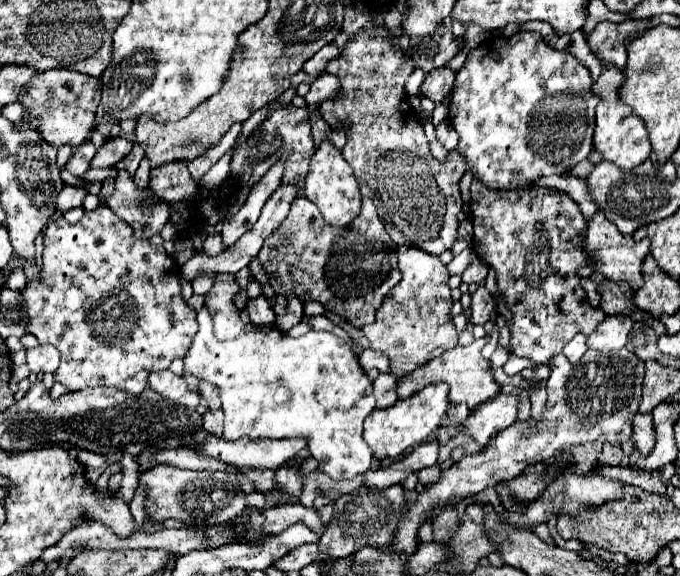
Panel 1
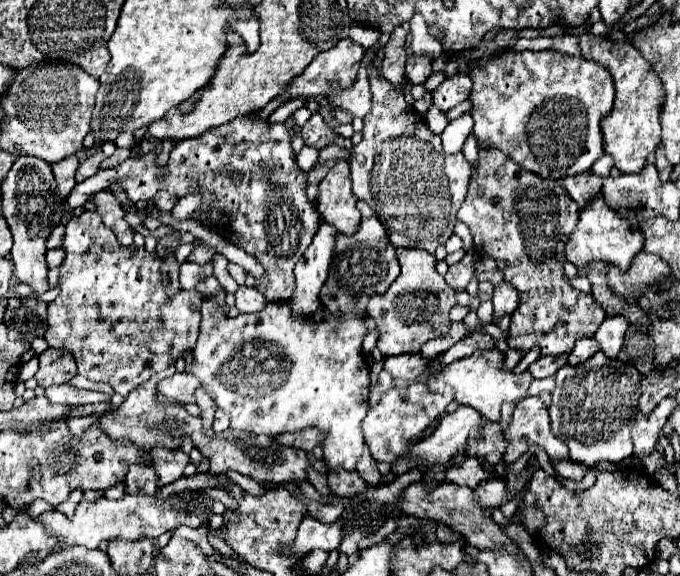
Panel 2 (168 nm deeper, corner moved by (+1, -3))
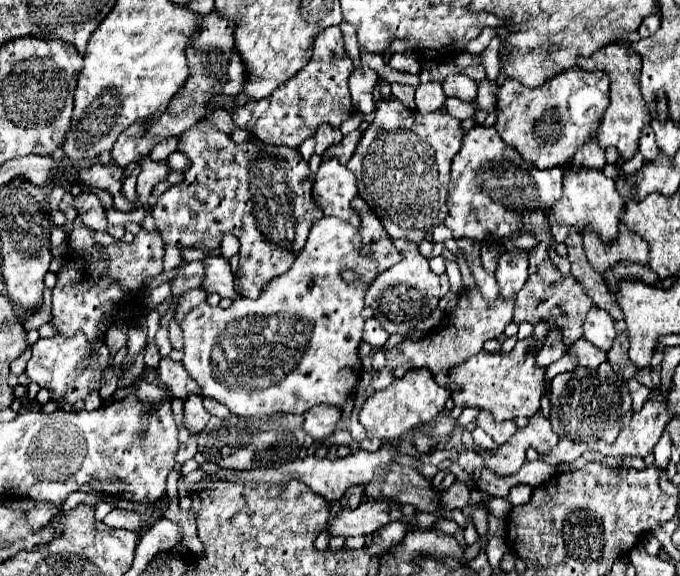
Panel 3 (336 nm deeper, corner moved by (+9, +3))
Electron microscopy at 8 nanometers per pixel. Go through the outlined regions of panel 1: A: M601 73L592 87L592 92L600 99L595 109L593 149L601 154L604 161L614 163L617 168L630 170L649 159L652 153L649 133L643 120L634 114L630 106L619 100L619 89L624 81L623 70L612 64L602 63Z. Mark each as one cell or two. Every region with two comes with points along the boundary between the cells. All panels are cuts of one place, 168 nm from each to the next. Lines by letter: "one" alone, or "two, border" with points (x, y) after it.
A: one

